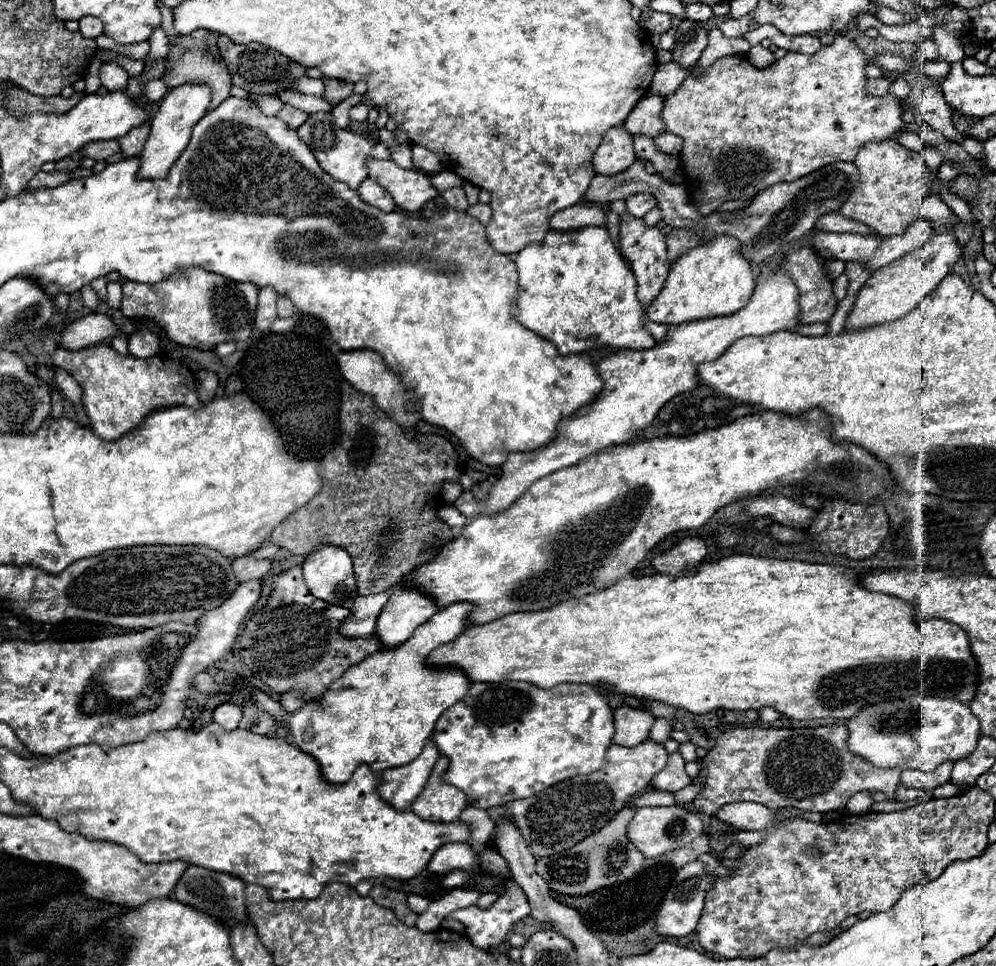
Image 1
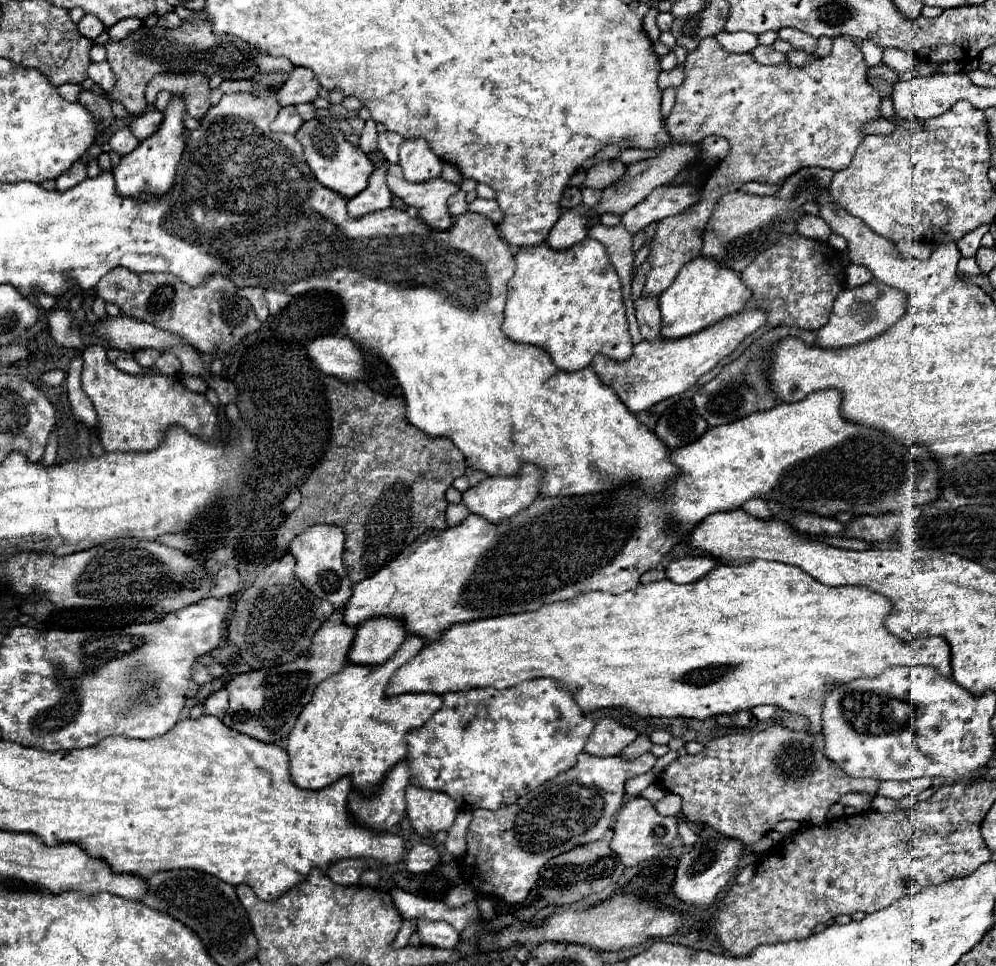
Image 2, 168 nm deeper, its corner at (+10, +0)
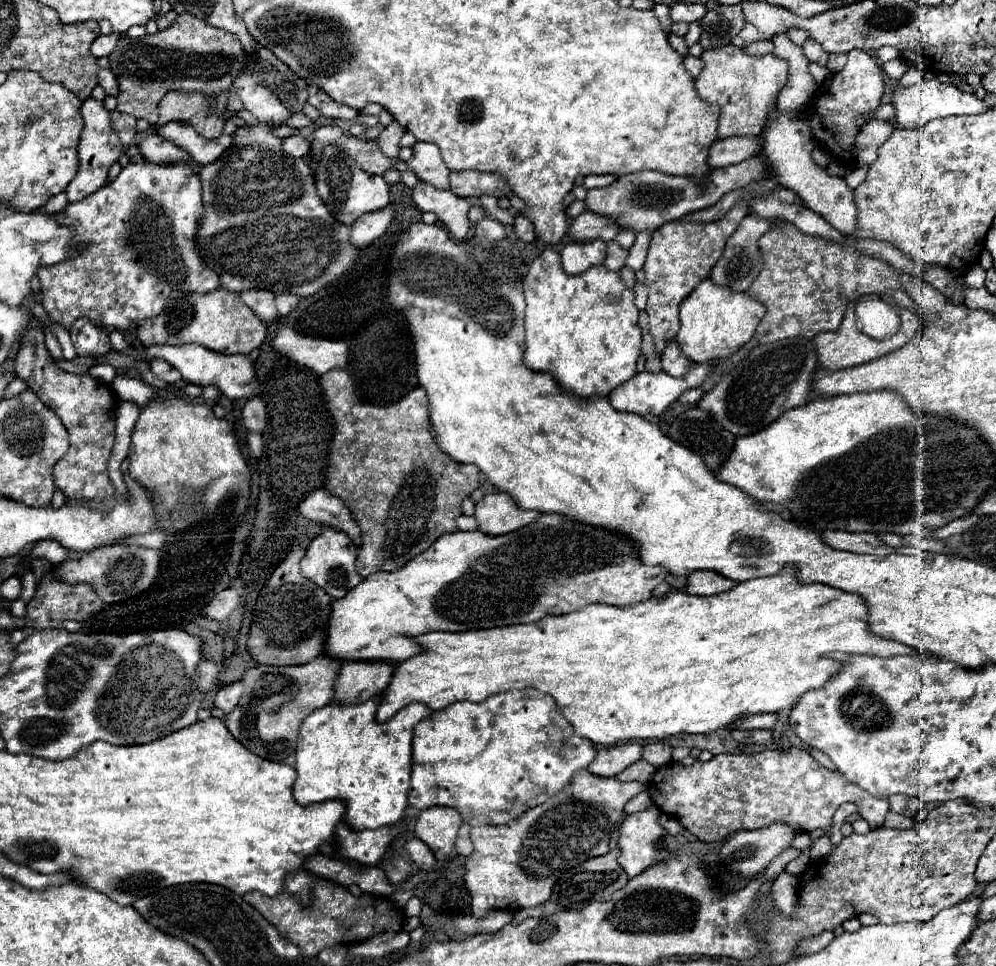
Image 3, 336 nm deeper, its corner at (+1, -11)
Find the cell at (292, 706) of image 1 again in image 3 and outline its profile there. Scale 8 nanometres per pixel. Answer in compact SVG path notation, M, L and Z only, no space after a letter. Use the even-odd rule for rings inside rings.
M325 654L303 666L257 666L247 670L241 680L243 696L231 716L225 716L229 732L257 756L293 766L299 728L313 710L333 702L339 670L341 662Z

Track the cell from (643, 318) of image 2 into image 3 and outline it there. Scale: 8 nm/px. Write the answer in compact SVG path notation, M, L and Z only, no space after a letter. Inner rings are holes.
M667 340L663 354L661 354L661 364L663 364L663 370L669 372L671 376L681 376L685 372L687 364L691 364L691 360L687 360L687 356L681 354L675 340Z

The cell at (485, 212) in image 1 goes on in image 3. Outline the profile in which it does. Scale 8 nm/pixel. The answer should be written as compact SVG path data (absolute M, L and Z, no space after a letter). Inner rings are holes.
M517 216L517 218L515 218L513 232L515 232L515 236L517 236L519 240L523 240L523 242L533 242L533 240L535 240L535 234L533 234L533 230L531 230L531 222L529 222L527 218L523 218L523 216Z

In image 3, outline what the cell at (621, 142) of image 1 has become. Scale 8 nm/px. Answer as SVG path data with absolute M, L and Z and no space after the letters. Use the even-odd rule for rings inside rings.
M747 158L741 164L713 170L711 174L707 174L705 184L697 184L691 176L669 176L661 172L635 172L635 174L617 178L611 186L589 190L585 204L587 204L587 210L617 220L621 228L629 228L633 232L657 230L665 222L679 220L685 214L713 206L723 194L731 190L741 190L753 180L759 180L763 172L765 172L765 164L759 158Z

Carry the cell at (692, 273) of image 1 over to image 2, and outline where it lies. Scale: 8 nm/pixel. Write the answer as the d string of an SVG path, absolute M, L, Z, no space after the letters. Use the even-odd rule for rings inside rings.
M696 257L680 269L674 283L658 297L658 305L662 311L662 337L682 339L698 333L730 315L740 313L750 297L752 293L742 283L738 273L722 267L718 261L712 261L708 257Z

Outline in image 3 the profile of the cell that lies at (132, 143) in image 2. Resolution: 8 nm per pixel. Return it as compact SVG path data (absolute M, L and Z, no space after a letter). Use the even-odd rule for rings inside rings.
M149 134L145 136L139 144L139 154L147 160L147 162L155 162L155 164L167 164L167 162L189 162L193 166L195 172L199 172L199 164L195 164L191 160L191 156L187 156L187 152L183 152L181 148L177 148L175 144L163 140L157 134Z

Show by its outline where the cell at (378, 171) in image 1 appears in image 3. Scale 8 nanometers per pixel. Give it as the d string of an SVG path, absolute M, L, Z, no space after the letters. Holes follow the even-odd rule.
M419 182L413 188L413 202L421 212L437 214L437 220L443 222L445 230L455 240L465 240L471 228L467 212L471 202L467 198L455 196L451 190L435 190L433 186Z

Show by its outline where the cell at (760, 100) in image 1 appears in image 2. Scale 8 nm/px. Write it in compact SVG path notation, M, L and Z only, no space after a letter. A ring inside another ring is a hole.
M706 37L700 45L688 53L684 63L684 83L676 89L676 105L666 121L670 135L676 141L702 141L708 135L722 135L732 143L732 149L724 161L718 163L714 173L706 179L700 203L688 211L666 217L658 223L656 235L652 239L650 251L650 271L646 273L646 283L642 297L658 297L676 279L682 265L700 257L702 233L714 211L714 205L728 191L740 189L744 183L778 183L780 179L796 173L802 167L818 165L834 171L846 169L856 153L858 143L864 139L860 127L880 115L880 95L868 83L868 65L862 57L860 47L848 37L834 37L832 53L814 59L810 65L760 65L750 53L728 53L714 37Z

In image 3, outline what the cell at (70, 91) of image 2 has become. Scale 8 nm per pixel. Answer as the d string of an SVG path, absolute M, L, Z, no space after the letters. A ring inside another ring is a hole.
M87 98L83 100L83 106L81 106L81 116L85 120L85 130L81 134L81 142L79 142L79 172L77 176L69 182L65 194L67 194L67 200L69 202L81 202L83 198L91 196L93 192L97 192L99 188L103 188L107 182L107 172L109 168L119 160L121 156L121 150L123 150L123 144L119 142L117 134L111 130L111 124L109 124L109 112L105 110L103 102L95 100L95 98Z

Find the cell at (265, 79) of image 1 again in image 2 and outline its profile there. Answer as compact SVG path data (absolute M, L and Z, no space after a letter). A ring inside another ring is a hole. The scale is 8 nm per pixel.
M198 13L194 21L184 21L180 27L164 29L164 27L140 27L120 41L106 43L106 59L112 65L116 75L116 85L106 97L110 101L122 103L134 117L146 111L148 103L144 99L146 85L158 73L202 73L206 77L220 75L222 79L250 79L258 73L258 65L250 55L250 47L226 33L214 33L210 29L210 21L206 21L204 13Z

